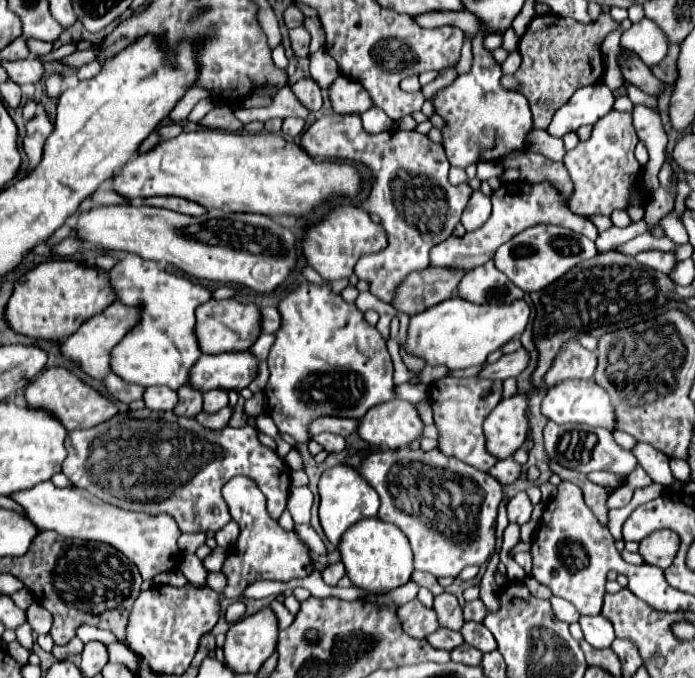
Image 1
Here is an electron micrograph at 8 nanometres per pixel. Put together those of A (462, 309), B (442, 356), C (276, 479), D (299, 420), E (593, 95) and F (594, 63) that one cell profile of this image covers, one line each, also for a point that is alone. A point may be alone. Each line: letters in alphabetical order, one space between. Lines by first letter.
A B
C
D
E
F

